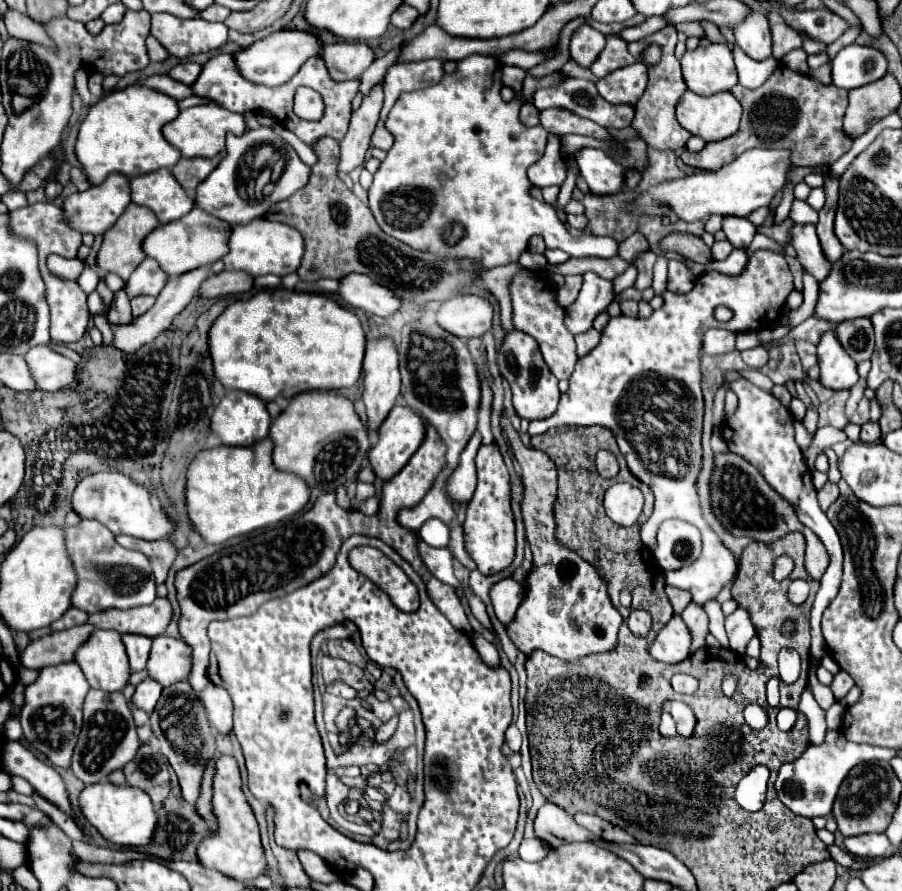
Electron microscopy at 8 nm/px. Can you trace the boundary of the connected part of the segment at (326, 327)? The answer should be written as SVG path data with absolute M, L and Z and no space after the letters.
M277 289L275 291L257 291L253 297L243 298L241 301L231 303L223 315L219 315L219 319L215 319L215 323L209 329L209 355L213 361L213 369L215 369L215 377L223 383L223 387L227 389L239 389L239 391L247 391L253 395L259 395L259 399L273 401L275 397L293 397L301 391L331 391L331 389L343 389L343 387L351 387L357 383L357 379L361 377L361 363L363 363L363 353L365 353L365 333L361 327L361 321L355 313L351 313L349 309L343 309L337 301L323 297L323 295L315 295L315 293L295 293L295 291L285 291L285 289Z

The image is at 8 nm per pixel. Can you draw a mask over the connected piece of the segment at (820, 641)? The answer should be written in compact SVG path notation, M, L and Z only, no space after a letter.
M747 379L733 381L731 389L739 397L739 407L737 407L735 415L729 421L725 421L725 427L723 427L723 437L729 445L729 449L733 453L741 455L743 459L747 459L751 465L755 465L763 473L765 479L771 479L771 483L775 483L775 489L795 507L799 521L805 527L813 529L829 551L831 563L829 563L825 575L821 577L821 587L817 591L817 597L815 597L815 603L811 609L811 637L813 637L811 639L811 655L823 657L827 651L825 651L825 639L821 633L821 615L829 607L829 603L835 599L839 585L841 585L841 571L843 571L843 549L841 549L839 535L817 503L815 487L811 483L811 471L809 471L805 459L801 459L803 453L795 443L791 411L787 411L777 397L755 387Z

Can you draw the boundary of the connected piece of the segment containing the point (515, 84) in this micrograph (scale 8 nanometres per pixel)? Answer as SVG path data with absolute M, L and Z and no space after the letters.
M503 65L503 83L513 87L515 93L521 91L521 83L525 79L525 69L513 67L513 65Z

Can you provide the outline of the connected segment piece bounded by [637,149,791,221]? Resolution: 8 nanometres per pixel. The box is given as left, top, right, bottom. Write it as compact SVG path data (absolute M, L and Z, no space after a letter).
M749 149L739 155L729 165L711 173L695 173L683 179L673 179L641 193L637 205L649 215L667 215L663 205L671 205L679 219L699 221L713 213L717 215L737 215L747 217L751 211L769 205L773 197L781 191L787 173L791 171L791 151L789 149Z

